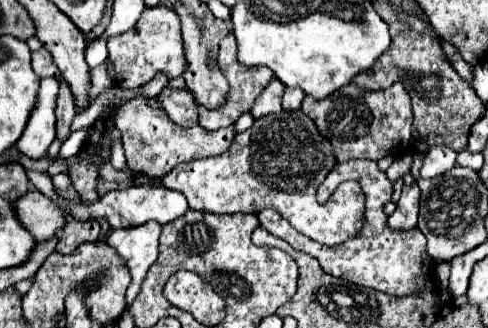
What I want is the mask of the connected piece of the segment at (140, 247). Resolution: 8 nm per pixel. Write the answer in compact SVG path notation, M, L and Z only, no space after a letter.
M147 222L133 228L109 230L107 234L107 244L113 246L119 252L119 256L127 262L133 278L125 294L125 302L127 302L125 308L131 308L149 266L159 256L159 234L161 234L159 222Z

